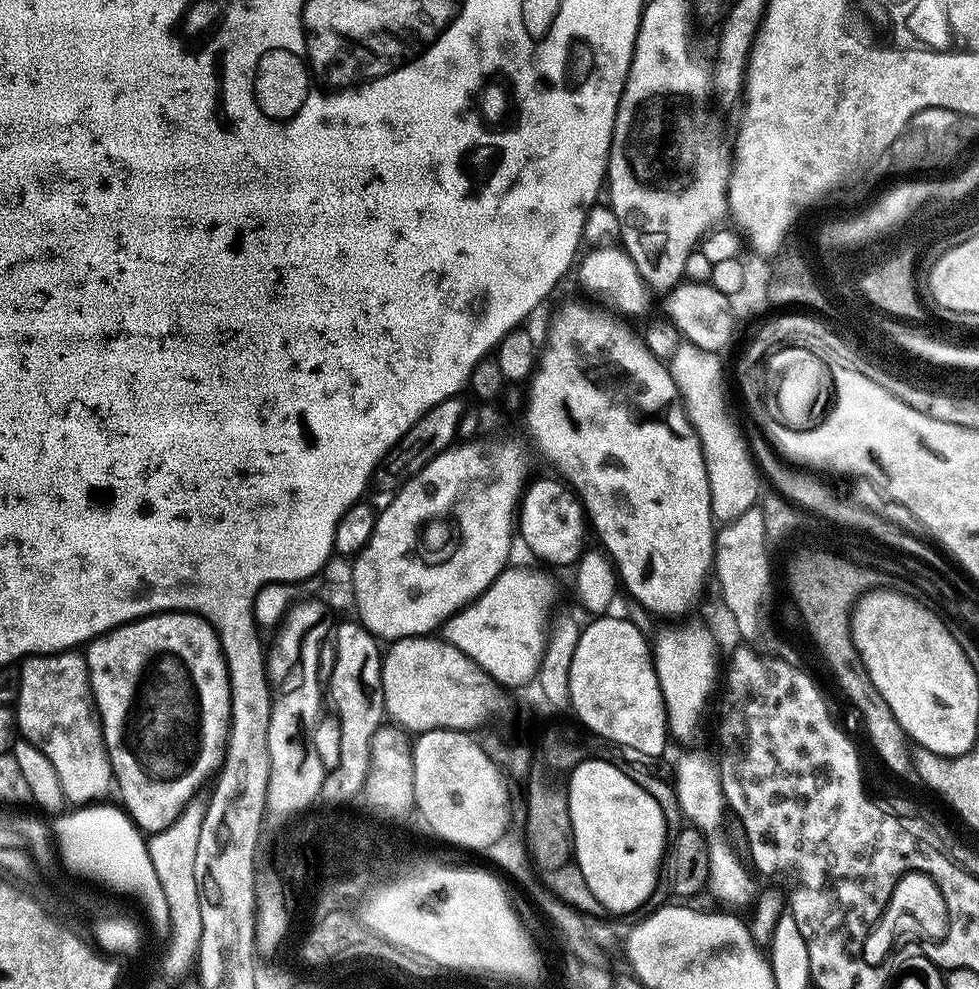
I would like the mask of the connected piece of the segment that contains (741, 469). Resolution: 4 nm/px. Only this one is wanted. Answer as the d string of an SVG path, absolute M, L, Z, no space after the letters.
M681 342L670 359L670 371L683 411L700 439L700 449L706 462L706 478L710 482L712 518L716 522L738 519L761 499L761 473L745 440L741 425L736 425L728 400L724 397L724 368L715 352L702 350L697 344Z

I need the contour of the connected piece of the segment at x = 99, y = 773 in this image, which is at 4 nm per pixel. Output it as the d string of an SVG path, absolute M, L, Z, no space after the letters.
M69 650L67 652L54 652L42 656L29 656L19 665L20 669L20 693L14 705L16 713L16 727L19 735L28 743L33 744L38 750L42 750L42 754L46 754L46 758L50 758L50 762L54 765L54 770L58 770L58 782L62 782L62 790L64 791L65 801L72 806L87 806L97 802L104 802L109 799L108 796L114 792L114 777L112 774L112 764L108 761L108 747L104 741L104 727L100 725L100 714L96 710L96 702L92 698L92 683L88 677L88 661L79 651Z

